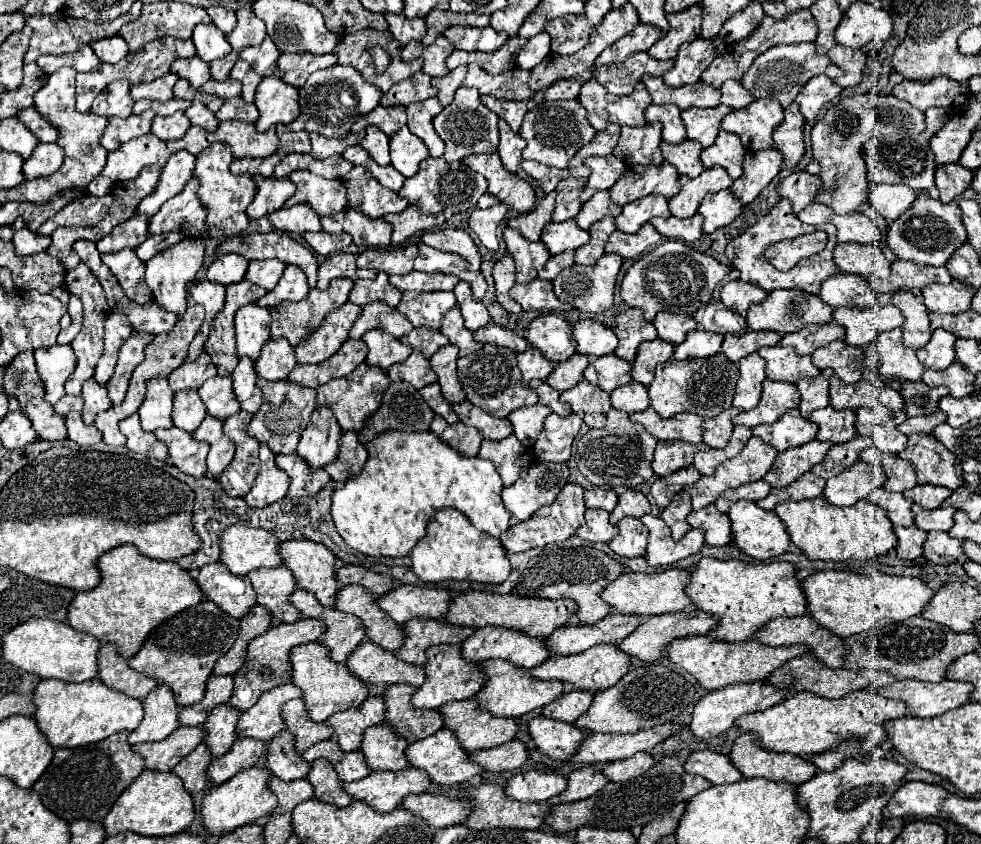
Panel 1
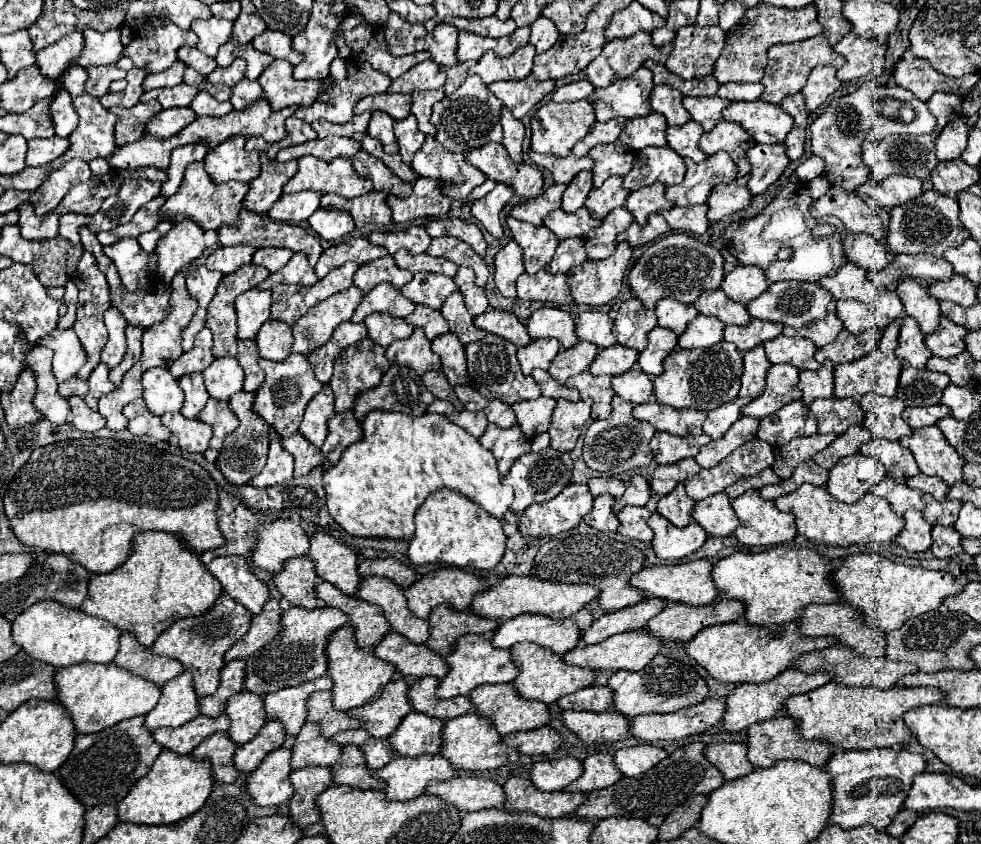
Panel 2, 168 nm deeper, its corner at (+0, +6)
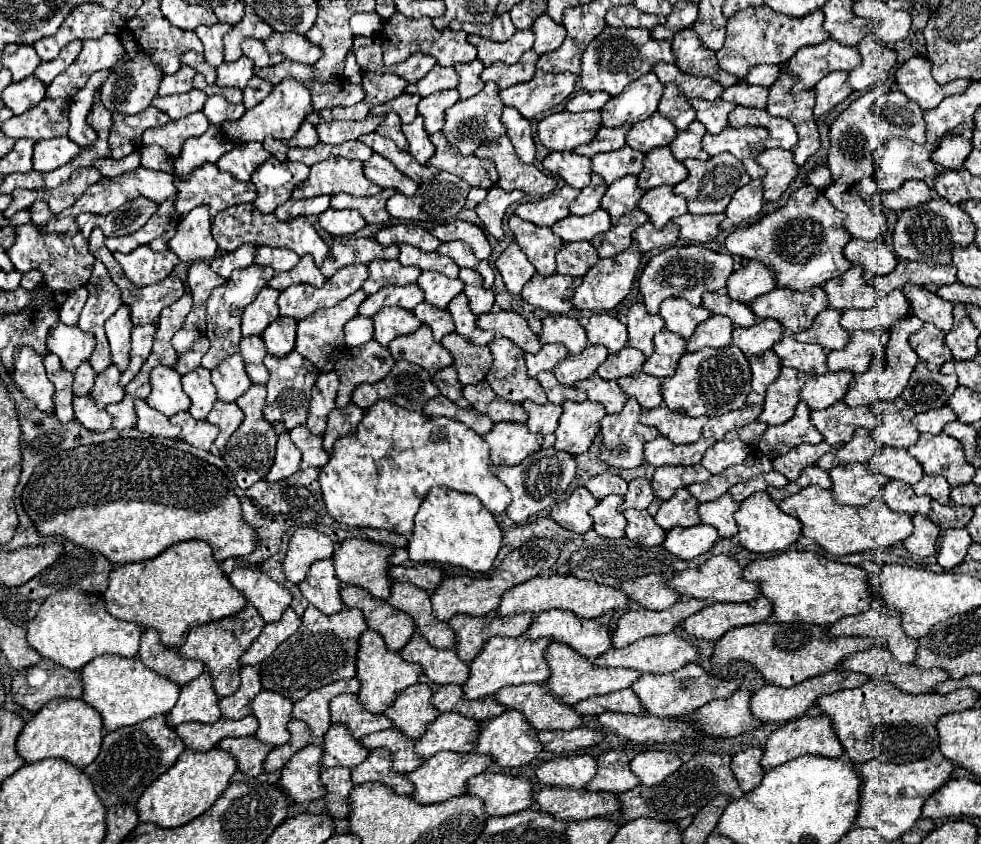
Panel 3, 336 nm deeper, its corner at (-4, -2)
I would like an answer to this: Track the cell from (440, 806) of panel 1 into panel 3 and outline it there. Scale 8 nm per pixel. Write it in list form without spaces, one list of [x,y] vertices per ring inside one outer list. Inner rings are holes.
[[[479,774],[467,784],[469,796],[479,796],[485,804],[487,816],[509,816],[533,808],[533,788],[525,778],[507,774]]]

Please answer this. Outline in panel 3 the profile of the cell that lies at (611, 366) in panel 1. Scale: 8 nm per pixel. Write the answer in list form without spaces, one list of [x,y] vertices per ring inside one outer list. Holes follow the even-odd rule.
[[[625,346],[623,350],[609,354],[607,360],[597,368],[597,374],[603,380],[619,380],[621,376],[631,376],[631,374],[639,372],[643,362],[645,362],[643,352]]]

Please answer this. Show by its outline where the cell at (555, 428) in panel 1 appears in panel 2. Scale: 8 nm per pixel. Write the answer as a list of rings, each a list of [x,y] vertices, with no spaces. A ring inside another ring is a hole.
[[[557,400],[553,422],[549,426],[551,448],[569,452],[575,448],[581,426],[591,418],[591,400]]]

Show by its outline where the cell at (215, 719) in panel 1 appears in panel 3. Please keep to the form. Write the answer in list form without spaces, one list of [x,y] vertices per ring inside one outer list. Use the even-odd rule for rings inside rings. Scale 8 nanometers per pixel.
[[[261,690],[251,702],[253,716],[259,722],[259,728],[253,736],[269,746],[285,744],[289,740],[287,722],[291,720],[291,708],[293,702],[289,698],[283,698],[277,692]]]

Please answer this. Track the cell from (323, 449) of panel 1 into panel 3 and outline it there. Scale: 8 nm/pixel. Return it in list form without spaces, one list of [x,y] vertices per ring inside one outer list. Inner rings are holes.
[[[321,372],[311,394],[311,408],[309,408],[309,418],[307,418],[307,428],[311,434],[325,436],[325,426],[327,426],[327,416],[335,408],[335,398],[337,398],[337,388],[339,388],[339,378],[335,372]]]

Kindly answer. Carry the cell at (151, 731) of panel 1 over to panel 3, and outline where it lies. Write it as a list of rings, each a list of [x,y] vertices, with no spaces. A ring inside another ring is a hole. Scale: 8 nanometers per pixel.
[[[203,672],[193,682],[181,686],[181,696],[175,708],[167,714],[167,726],[175,728],[183,722],[211,724],[221,718],[219,698],[213,692],[211,676]]]

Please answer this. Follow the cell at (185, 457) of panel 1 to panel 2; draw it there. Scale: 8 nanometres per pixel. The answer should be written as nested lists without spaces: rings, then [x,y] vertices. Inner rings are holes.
[[[175,412],[175,414],[163,414],[161,416],[161,422],[165,426],[169,426],[169,430],[177,436],[177,442],[183,450],[187,452],[199,452],[203,454],[209,446],[209,440],[211,440],[211,426],[201,422],[201,420],[189,420],[189,418],[183,418],[181,412]]]

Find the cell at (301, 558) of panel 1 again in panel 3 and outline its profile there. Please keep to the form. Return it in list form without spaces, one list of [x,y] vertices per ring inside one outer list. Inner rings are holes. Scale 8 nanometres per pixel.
[[[347,538],[333,552],[333,566],[341,584],[353,584],[365,588],[373,598],[389,596],[387,558],[393,548],[385,544],[373,544],[367,540]]]

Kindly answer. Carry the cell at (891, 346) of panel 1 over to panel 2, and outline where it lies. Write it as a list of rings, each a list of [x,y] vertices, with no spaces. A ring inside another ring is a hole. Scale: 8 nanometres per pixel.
[[[905,318],[901,334],[899,334],[899,346],[897,356],[901,360],[907,360],[913,368],[925,368],[925,362],[933,356],[929,348],[925,346],[925,336],[921,334],[921,328],[915,318]]]

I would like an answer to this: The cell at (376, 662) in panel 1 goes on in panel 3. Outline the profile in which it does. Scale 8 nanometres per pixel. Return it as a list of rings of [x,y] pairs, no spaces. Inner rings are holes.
[[[413,634],[399,654],[403,660],[419,664],[423,674],[435,684],[463,684],[469,678],[469,666],[457,658],[453,648],[431,648],[419,634]]]

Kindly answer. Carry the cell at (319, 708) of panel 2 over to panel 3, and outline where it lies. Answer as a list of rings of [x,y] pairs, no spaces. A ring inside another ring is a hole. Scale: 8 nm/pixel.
[[[341,694],[333,698],[329,708],[331,708],[331,722],[347,726],[347,730],[357,740],[371,732],[391,728],[391,720],[387,720],[383,714],[371,714],[363,710],[363,706],[357,702],[357,694]]]

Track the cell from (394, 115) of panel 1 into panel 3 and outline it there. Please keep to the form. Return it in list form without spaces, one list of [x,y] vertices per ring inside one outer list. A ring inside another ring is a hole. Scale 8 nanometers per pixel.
[[[401,94],[385,104],[379,104],[375,106],[369,114],[377,116],[377,114],[389,114],[389,112],[397,112],[399,118],[401,118],[401,124],[411,124],[417,116],[417,102],[419,102],[419,96],[411,96],[411,94]]]

